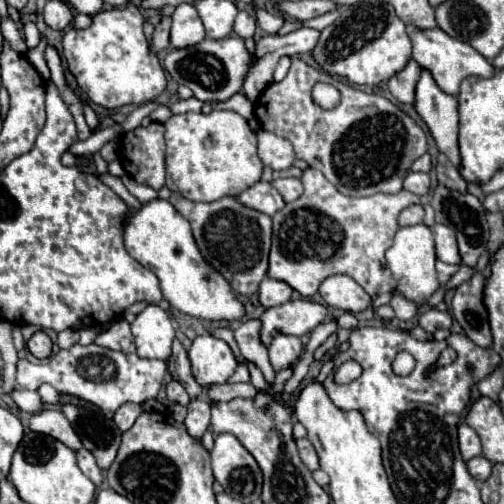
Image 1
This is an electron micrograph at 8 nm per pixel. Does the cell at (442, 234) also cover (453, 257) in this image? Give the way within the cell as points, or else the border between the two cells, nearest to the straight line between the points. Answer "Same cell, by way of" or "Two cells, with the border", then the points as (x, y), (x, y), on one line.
Same cell, by way of (446, 246)

